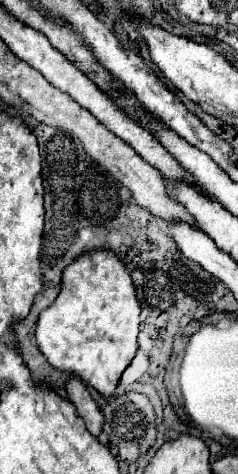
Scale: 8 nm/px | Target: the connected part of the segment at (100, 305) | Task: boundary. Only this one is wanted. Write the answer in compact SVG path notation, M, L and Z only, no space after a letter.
M90 250L84 256L76 258L64 272L62 272L62 290L56 302L46 308L36 324L36 342L46 360L56 368L74 378L80 378L90 384L94 376L94 390L100 396L112 396L122 372L128 368L130 360L134 358L138 344L138 328L140 328L140 302L136 298L132 280L124 264L108 250Z

